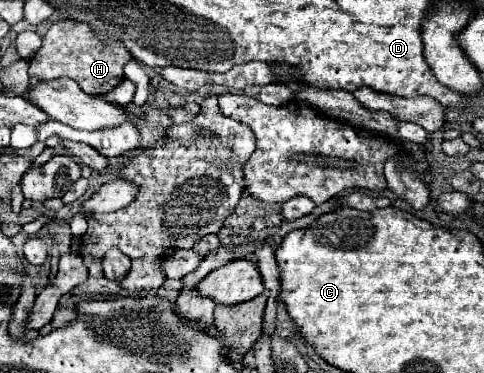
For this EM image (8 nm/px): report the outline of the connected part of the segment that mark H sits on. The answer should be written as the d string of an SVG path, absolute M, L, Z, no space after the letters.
M59 20L47 30L41 48L29 58L29 76L39 80L55 80L67 76L79 82L87 94L101 96L123 82L123 68L131 60L133 56L127 52L127 48L123 48L123 44L101 44L87 24L75 20Z

